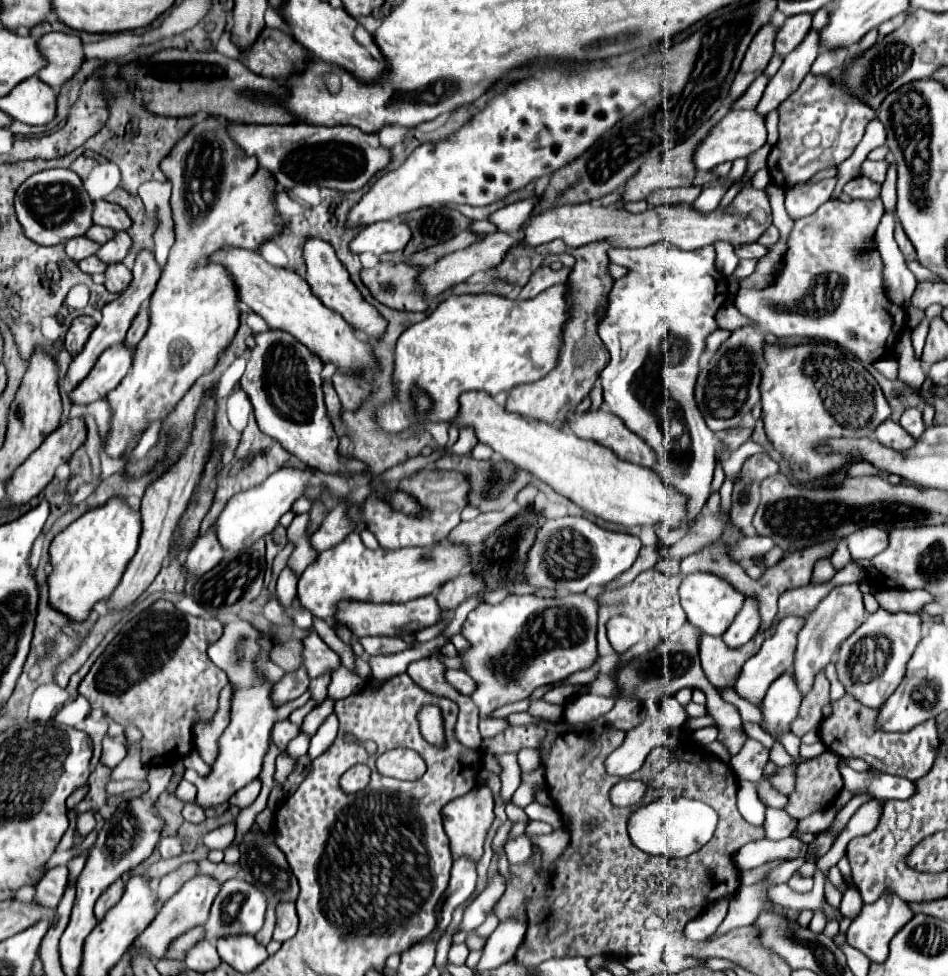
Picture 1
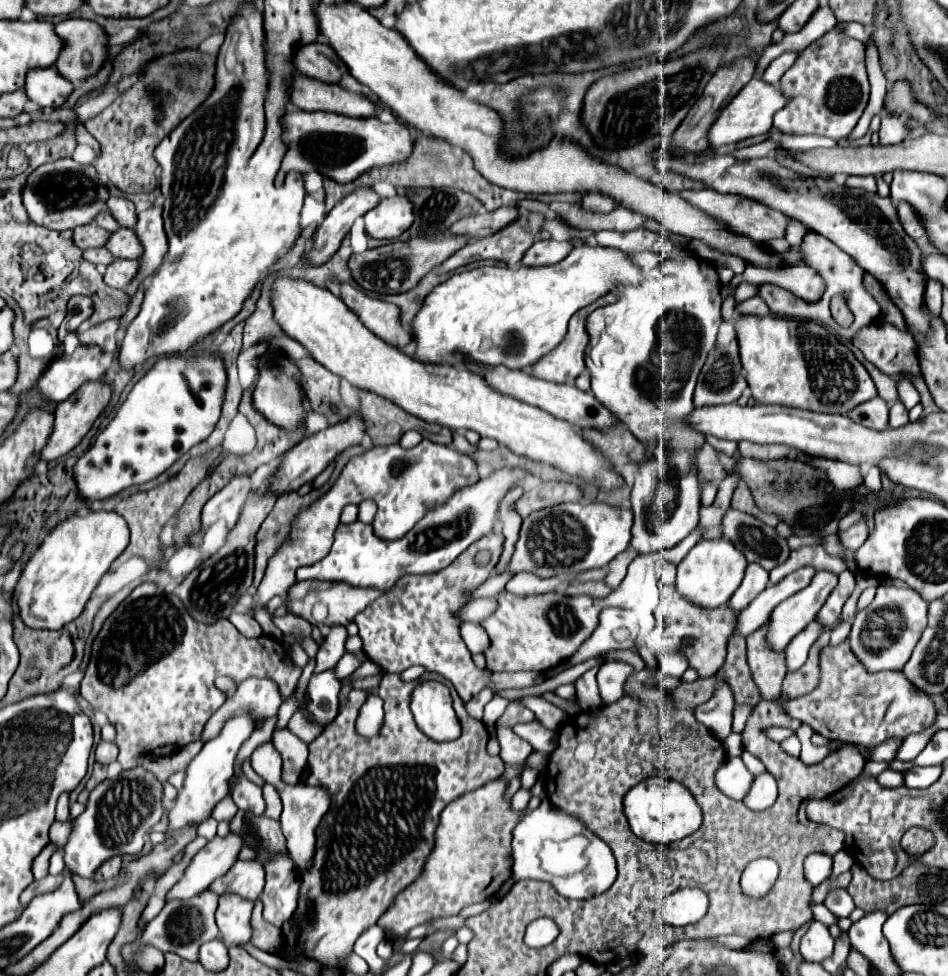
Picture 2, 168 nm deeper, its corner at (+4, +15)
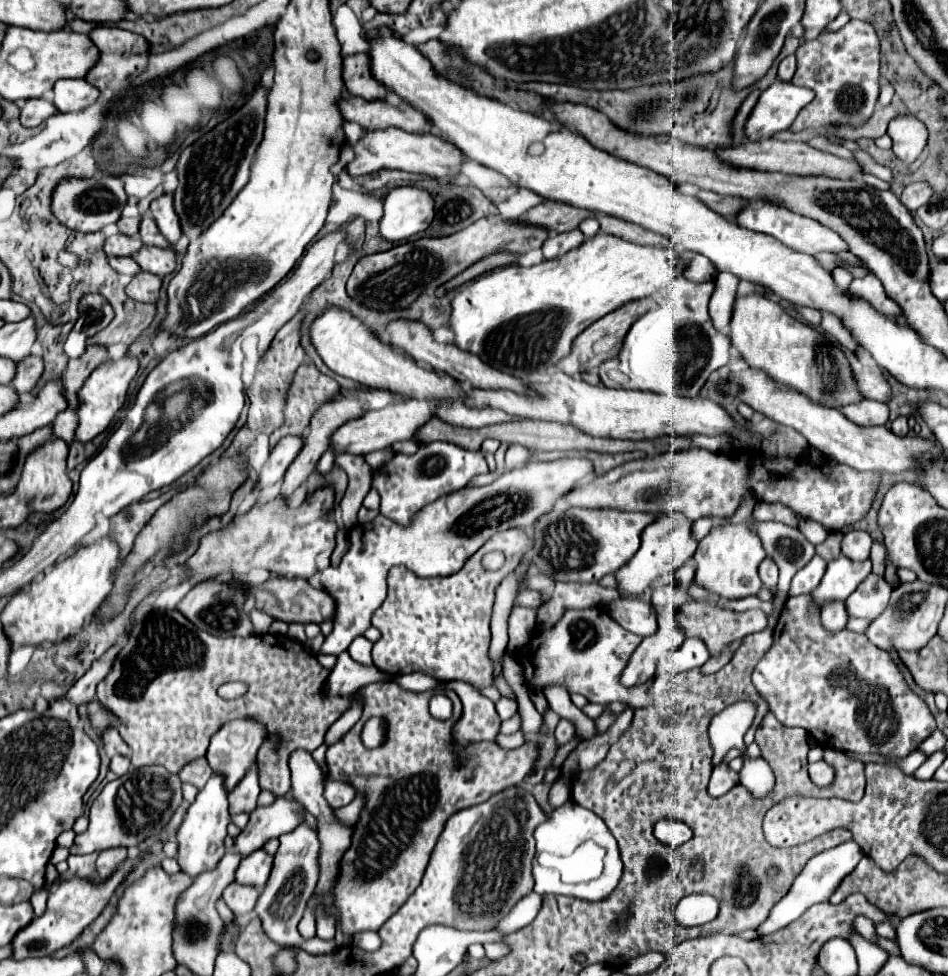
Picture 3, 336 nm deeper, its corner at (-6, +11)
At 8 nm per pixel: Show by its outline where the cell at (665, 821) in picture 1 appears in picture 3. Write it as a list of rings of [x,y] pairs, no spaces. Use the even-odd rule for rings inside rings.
[[[664,818],[654,824],[654,836],[668,846],[682,846],[692,838],[692,830],[684,822]]]

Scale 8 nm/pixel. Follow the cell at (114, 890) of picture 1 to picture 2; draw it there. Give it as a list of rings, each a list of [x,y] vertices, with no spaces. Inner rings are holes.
[[[114,856],[114,858],[106,860],[106,864],[100,866],[100,870],[94,874],[94,878],[96,878],[98,882],[108,880],[108,878],[114,878],[114,876],[118,876],[120,868],[122,868],[122,858],[120,858],[120,856]]]

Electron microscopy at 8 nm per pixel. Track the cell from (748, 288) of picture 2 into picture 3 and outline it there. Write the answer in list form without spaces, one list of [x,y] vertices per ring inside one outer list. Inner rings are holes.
[[[798,308],[798,312],[802,314],[804,322],[810,324],[812,328],[818,328],[820,322],[822,322],[822,314],[818,310],[810,310],[810,308]]]

